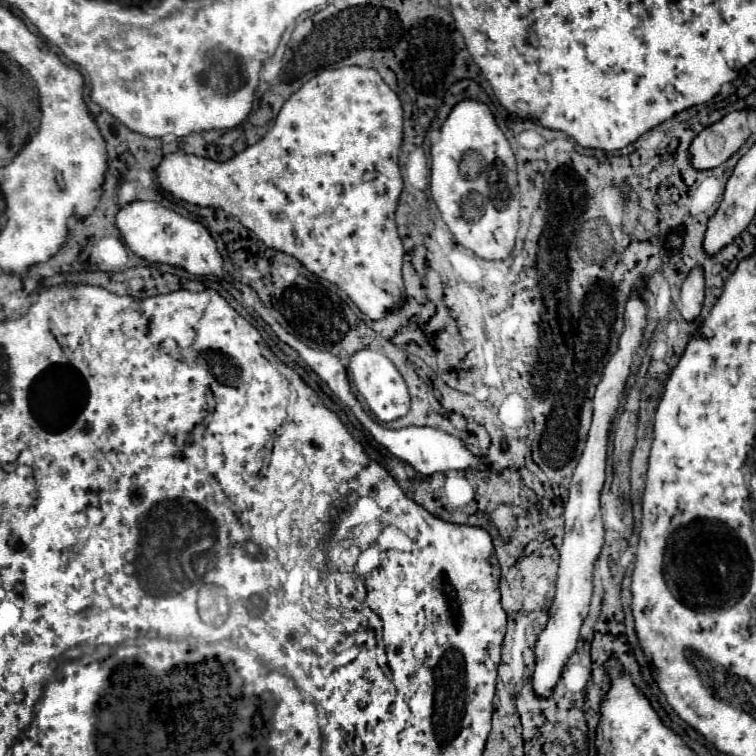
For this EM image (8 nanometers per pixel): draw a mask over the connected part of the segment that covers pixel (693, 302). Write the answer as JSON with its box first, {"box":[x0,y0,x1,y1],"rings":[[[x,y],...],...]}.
{"box":[678,267,704,321],"rings":[[[694,267],[682,283],[678,309],[686,321],[694,321],[700,315],[704,301],[704,269]]]}

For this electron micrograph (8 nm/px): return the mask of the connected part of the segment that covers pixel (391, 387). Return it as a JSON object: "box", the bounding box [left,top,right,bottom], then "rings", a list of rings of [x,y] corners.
{"box":[350,349,410,423],"rings":[[[372,349],[356,351],[350,357],[350,373],[352,373],[352,381],[358,389],[358,393],[364,397],[364,401],[368,403],[370,411],[376,415],[378,421],[384,421],[384,423],[394,421],[408,413],[408,409],[410,409],[408,387],[406,387],[402,375],[398,373],[398,369],[394,367],[394,363],[386,355],[372,351]]]}

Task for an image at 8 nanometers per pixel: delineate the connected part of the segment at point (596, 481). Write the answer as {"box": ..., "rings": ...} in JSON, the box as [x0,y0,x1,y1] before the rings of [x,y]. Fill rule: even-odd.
{"box":[534,293,646,697],"rings":[[[632,293],[626,303],[626,327],[618,343],[618,351],[610,357],[608,365],[604,367],[602,381],[596,387],[594,395],[594,419],[588,433],[586,449],[582,453],[582,459],[574,471],[572,483],[570,483],[570,497],[566,501],[564,509],[564,521],[566,521],[566,533],[564,533],[564,545],[560,551],[560,569],[558,569],[558,583],[556,583],[556,597],[550,607],[550,619],[546,629],[540,633],[536,641],[536,671],[534,671],[534,693],[540,697],[550,697],[554,685],[560,679],[560,673],[568,661],[568,657],[574,653],[580,627],[588,615],[590,597],[592,597],[592,569],[600,555],[600,549],[604,544],[604,527],[600,508],[600,491],[604,485],[604,469],[606,469],[606,445],[608,445],[608,429],[612,415],[618,409],[626,379],[630,375],[630,365],[634,359],[634,353],[642,341],[642,329],[646,325],[646,305],[644,301]]]}

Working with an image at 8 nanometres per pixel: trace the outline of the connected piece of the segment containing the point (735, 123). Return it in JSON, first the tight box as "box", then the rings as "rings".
{"box":[690,111,748,169],"rings":[[[734,111],[718,123],[706,127],[692,143],[690,155],[696,169],[714,169],[722,165],[748,139],[748,111]]]}

